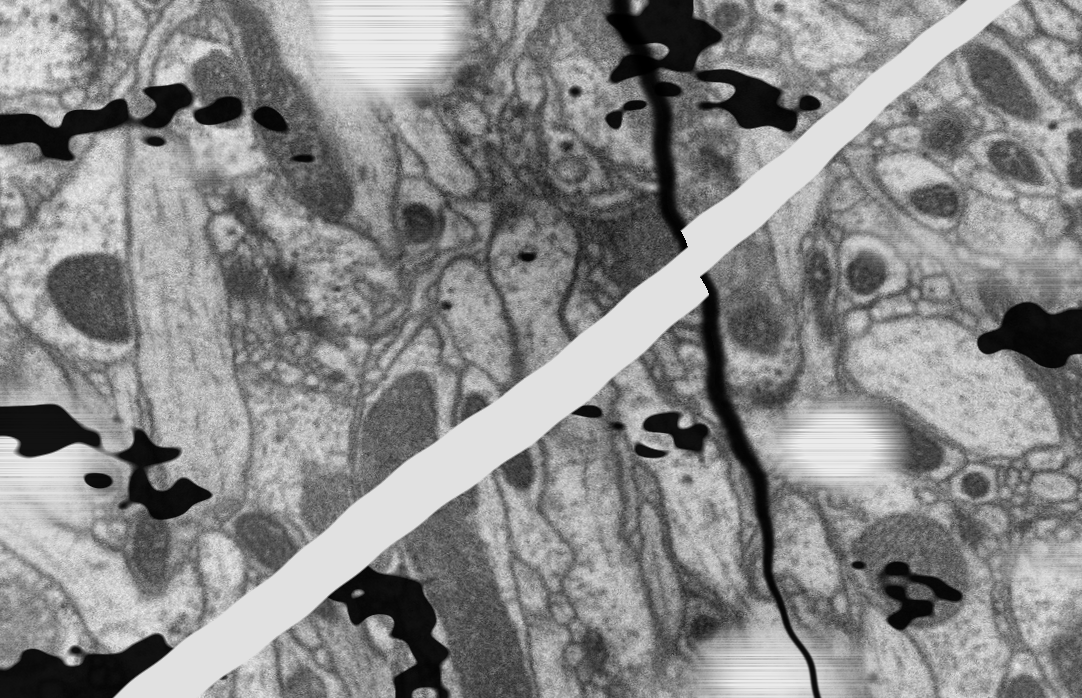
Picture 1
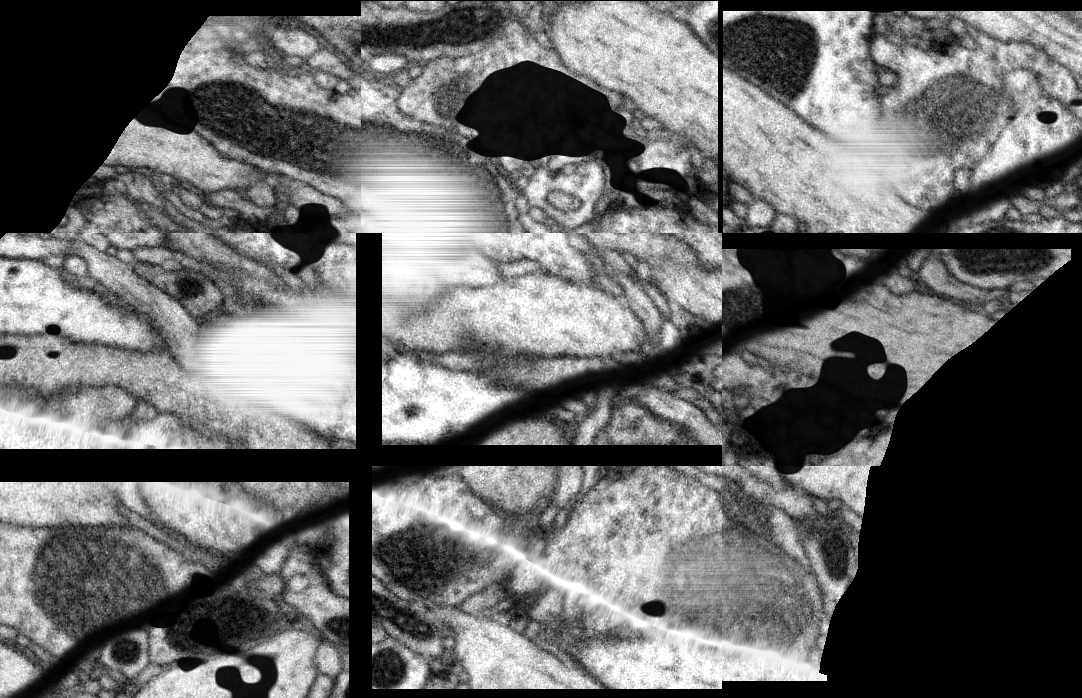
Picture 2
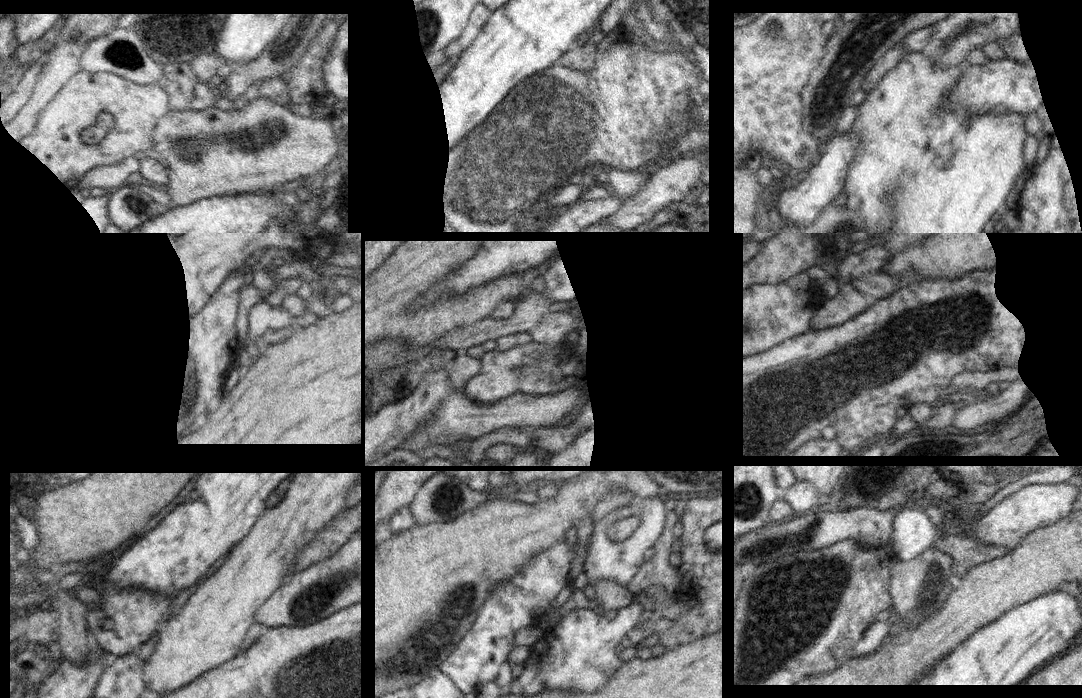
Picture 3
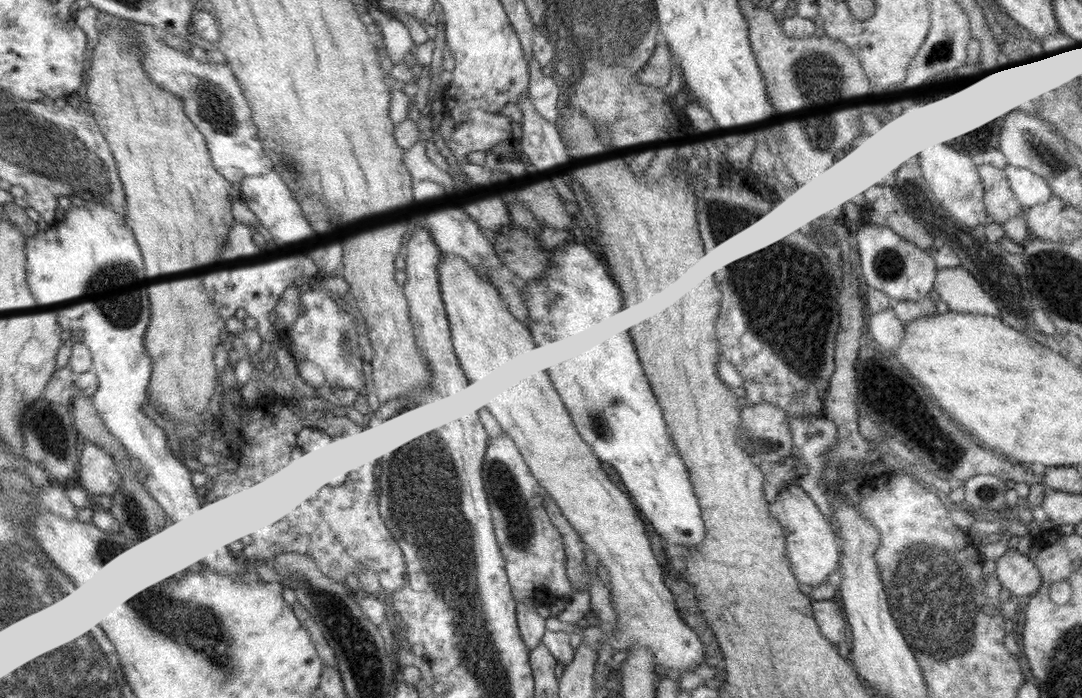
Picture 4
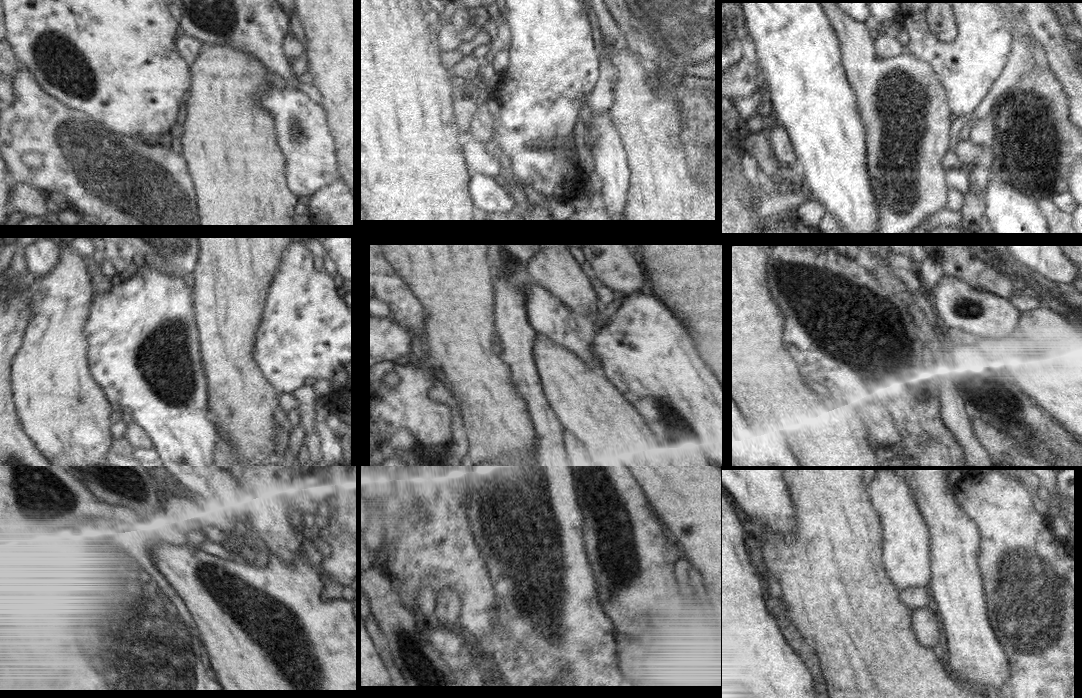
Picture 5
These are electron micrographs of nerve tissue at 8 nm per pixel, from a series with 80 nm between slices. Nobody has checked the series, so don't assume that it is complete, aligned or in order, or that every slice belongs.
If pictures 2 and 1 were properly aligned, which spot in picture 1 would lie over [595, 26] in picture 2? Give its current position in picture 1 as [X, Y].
[201, 436]

